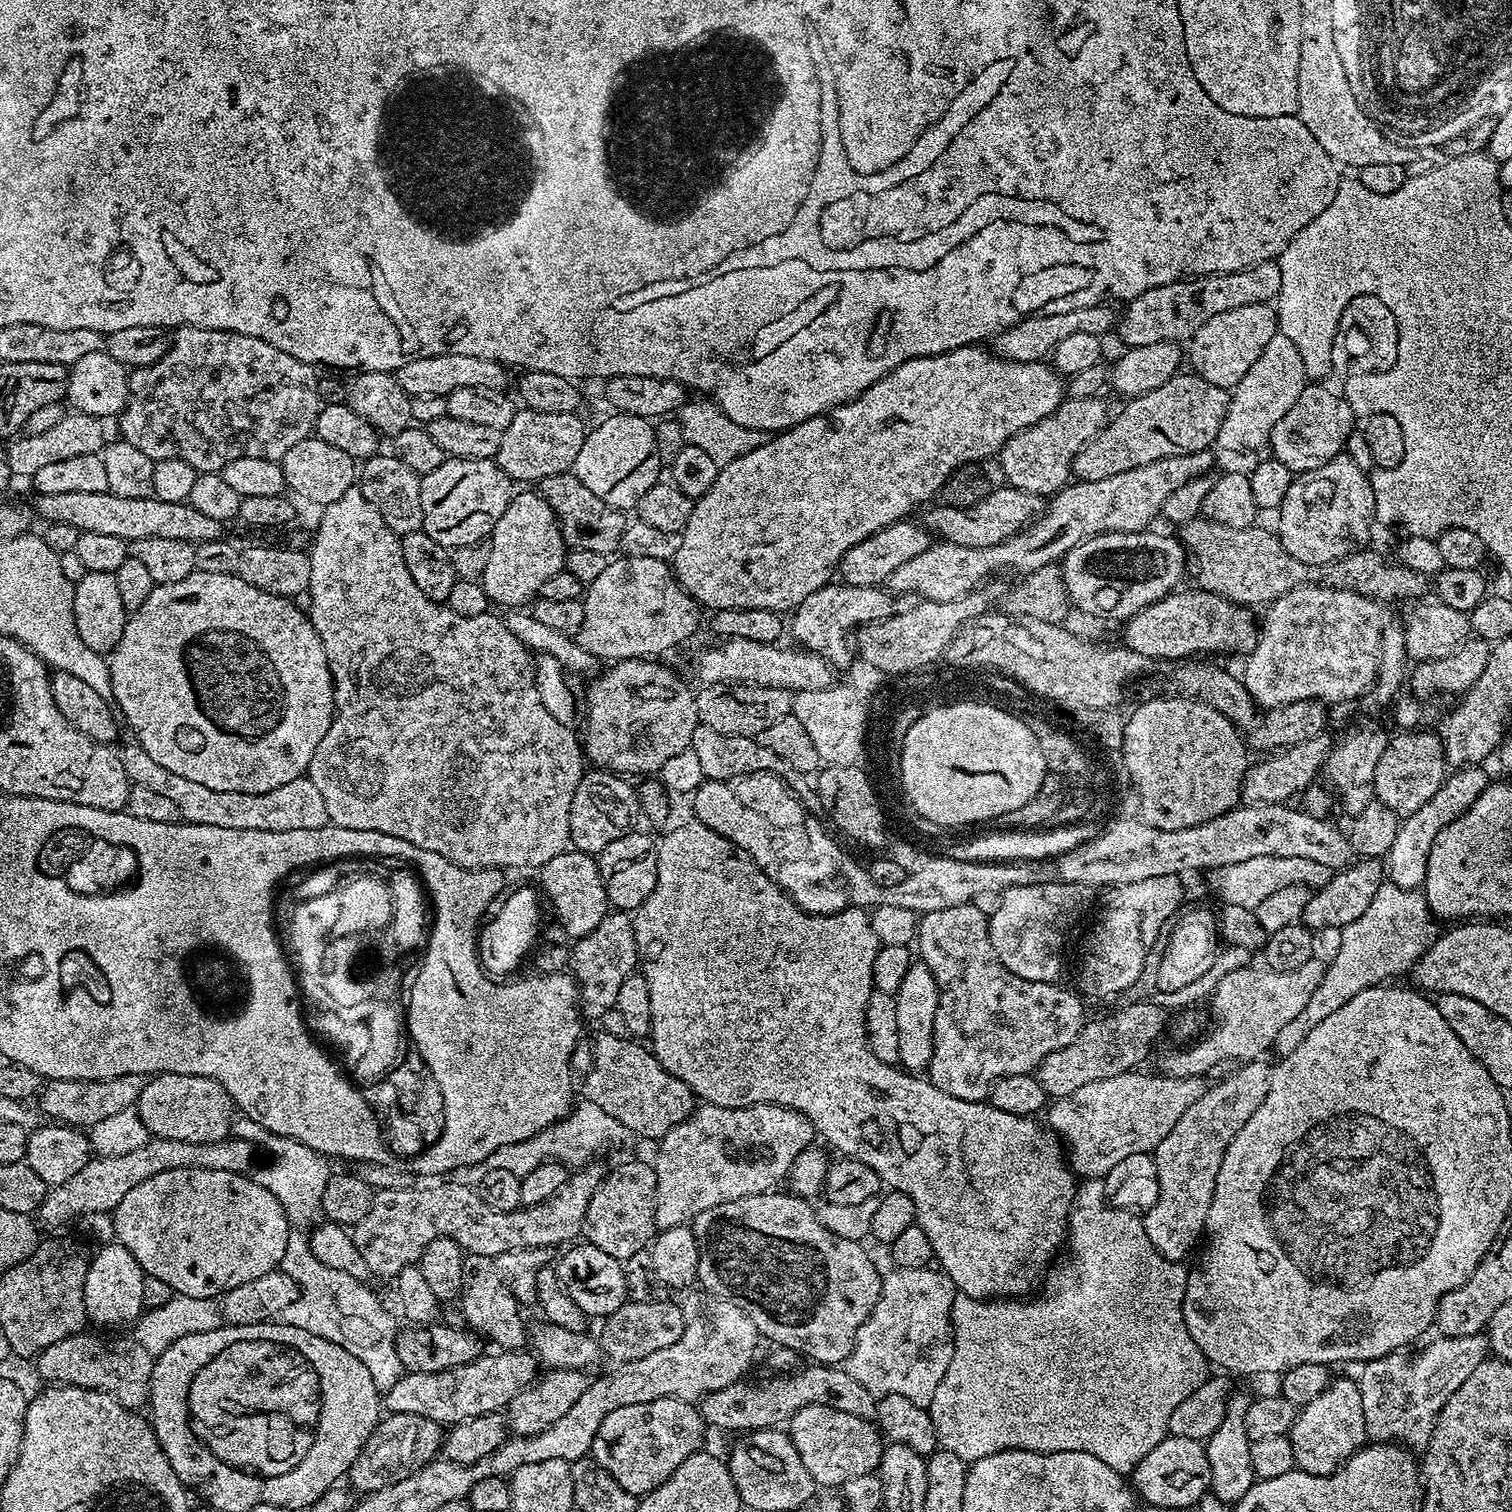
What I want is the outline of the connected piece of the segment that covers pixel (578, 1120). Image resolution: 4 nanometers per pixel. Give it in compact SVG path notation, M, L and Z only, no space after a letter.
M582 1100L560 1121L543 1128L522 1143L508 1143L500 1147L486 1162L489 1167L507 1170L519 1177L530 1174L531 1170L548 1160L557 1160L569 1168L580 1168L600 1154L600 1140L616 1140L619 1145L623 1145L629 1136L628 1129L618 1122L618 1118L610 1118L610 1114L606 1114L606 1110L600 1106Z

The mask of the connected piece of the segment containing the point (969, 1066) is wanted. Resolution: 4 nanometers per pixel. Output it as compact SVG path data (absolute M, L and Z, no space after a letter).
M966 903L962 905L950 906L948 909L940 907L925 911L919 917L918 948L919 959L934 974L934 982L938 982L938 1014L934 1014L934 1054L930 1058L926 1069L927 1079L932 1081L938 1090L946 1090L950 1098L958 1098L966 1102L984 1102L988 1098L988 1089L998 1078L1006 1078L1010 1074L1035 1073L1046 1054L1054 1054L1054 1050L1062 1050L1076 1041L1086 1023L1084 1016L1084 1004L1068 988L1060 988L1059 983L1047 984L1046 982L1030 982L1026 978L1018 978L1018 974L1010 974L1002 962L998 962L998 954L994 954L994 946L990 946L990 934L988 933L988 916L984 914L976 905Z

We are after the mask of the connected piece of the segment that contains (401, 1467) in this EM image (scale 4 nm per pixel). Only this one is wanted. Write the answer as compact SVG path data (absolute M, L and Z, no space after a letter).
M397 1412L385 1415L370 1434L370 1438L366 1438L362 1450L358 1450L358 1458L354 1458L354 1462L349 1466L346 1473L347 1483L356 1494L382 1490L382 1486L390 1486L422 1465L437 1459L445 1435L442 1425L430 1418Z

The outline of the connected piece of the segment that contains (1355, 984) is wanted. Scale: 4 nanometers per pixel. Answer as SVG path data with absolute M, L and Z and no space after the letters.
M1385 882L1378 894L1374 894L1370 907L1350 926L1339 929L1340 945L1327 961L1322 982L1318 982L1318 990L1310 994L1310 1002L1306 1002L1306 1010L1286 1022L1282 1030L1278 1030L1278 1038L1274 1038L1271 1051L1277 1057L1294 1051L1298 1042L1341 1006L1346 1006L1354 994L1362 994L1362 990L1383 985L1391 976L1411 973L1412 967L1426 954L1426 950L1436 941L1438 935L1437 917L1432 915L1428 899L1423 891L1408 891L1391 882Z

